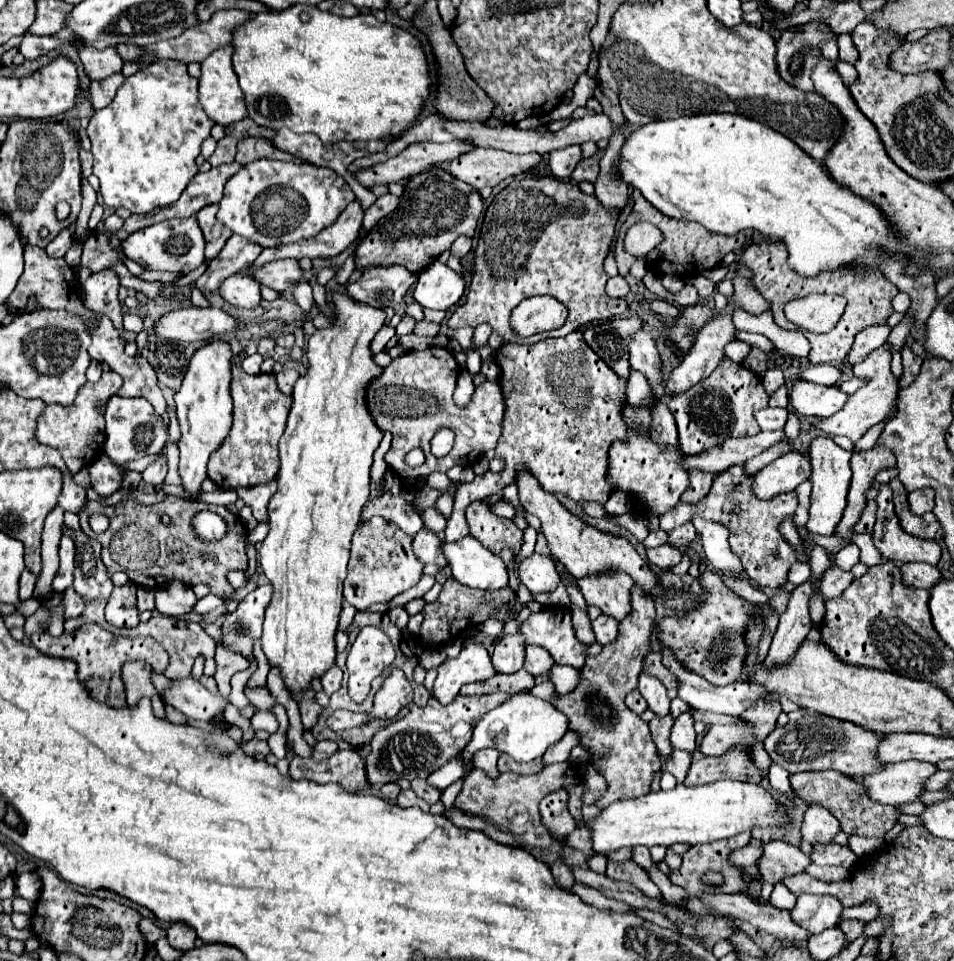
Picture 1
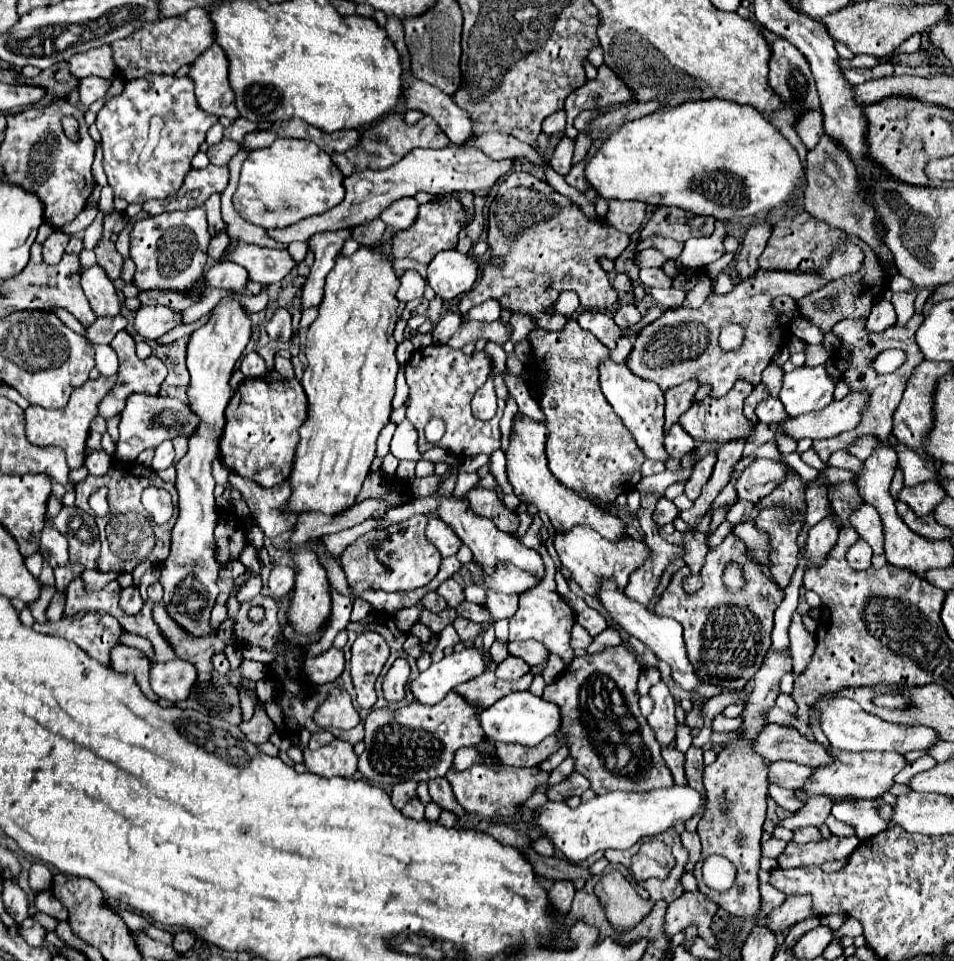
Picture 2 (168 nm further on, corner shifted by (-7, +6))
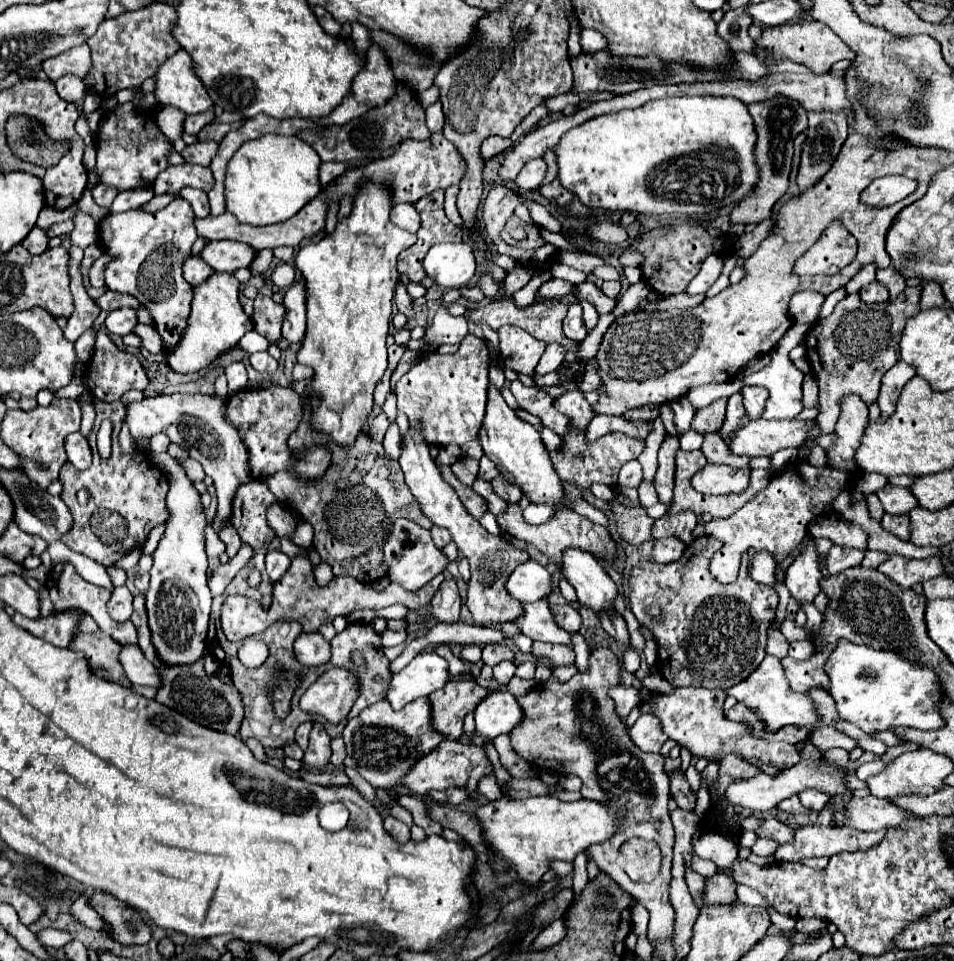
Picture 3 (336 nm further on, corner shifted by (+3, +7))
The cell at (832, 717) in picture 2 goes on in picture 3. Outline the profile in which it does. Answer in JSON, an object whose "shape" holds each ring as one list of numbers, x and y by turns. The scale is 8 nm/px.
{"shape":[[767,654,765,660,759,664,759,668,745,682,739,682,737,686,729,688,727,694,737,698,739,702,743,702,745,706,753,708,757,712,757,716,767,724,767,730,771,730,771,732,775,732,787,724,807,726,809,730,819,730,823,726,829,726,823,720,823,716,817,712,817,706,811,700,811,696,801,696,801,694,795,694,789,690,789,682,783,674,783,666,777,656]]}

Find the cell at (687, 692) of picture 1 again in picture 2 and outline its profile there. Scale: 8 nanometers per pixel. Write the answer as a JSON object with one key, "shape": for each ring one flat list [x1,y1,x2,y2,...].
{"shape":[[605,579,601,585,599,585,599,591,597,591,597,599,599,603,603,605,603,609,607,611,607,617,615,623,615,627,627,631,631,637,637,637,639,641,643,641,657,657,661,657,665,663,671,665,671,677,673,681,683,687,685,691,695,691,695,687,701,685,699,677,695,675,689,659,687,659,687,653,685,653,685,643,683,643,683,629,681,625,671,619,671,617,661,617,657,613,651,613,647,611,647,607,643,607,641,603,635,603,633,599,629,599,613,579]]}

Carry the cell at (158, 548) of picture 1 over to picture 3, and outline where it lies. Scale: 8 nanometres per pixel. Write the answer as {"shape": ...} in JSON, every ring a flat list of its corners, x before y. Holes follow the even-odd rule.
{"shape":[[96,400,95,411,96,418,93,432,89,436,93,456,91,468,79,472,73,464,65,464,61,468,61,474,59,474,59,482,63,484,61,500,69,506,71,514,75,516,73,530,69,532,69,536,63,538,63,542,71,550,85,554,85,556,93,558,99,564,111,566,111,544,117,546,121,554,129,554,131,550,125,550,121,546,125,536,133,536,135,546,139,546,155,526,159,526,161,522,167,520,165,496,167,496,169,486,167,486,165,474,161,474,161,470,151,466,147,462,147,458,141,458,141,462,133,462,133,458,121,450,117,438,125,418,123,402],[103,420,111,420,113,423,112,438,115,452,107,460,103,460,99,456,96,444,96,433],[121,454,125,454,125,456,121,456],[81,488,87,488,91,492,91,500,89,500,87,506,79,506,79,502,77,502,77,492]]}

